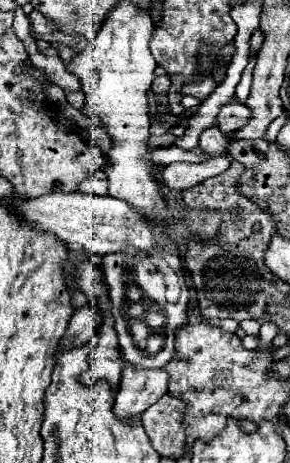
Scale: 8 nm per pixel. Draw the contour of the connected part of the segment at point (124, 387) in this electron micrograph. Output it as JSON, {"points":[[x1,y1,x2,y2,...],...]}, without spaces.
{"points":[[125,365,113,405,117,419,141,419,141,415,167,393,167,379,169,375,165,369,153,371]]}

